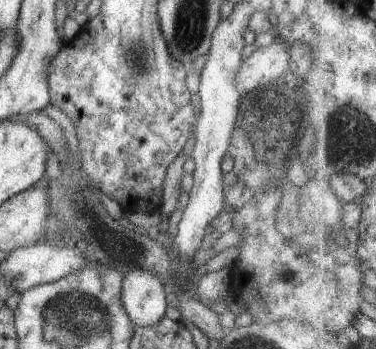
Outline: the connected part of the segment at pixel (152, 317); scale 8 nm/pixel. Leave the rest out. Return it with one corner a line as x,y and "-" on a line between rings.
133,269
133,271
122,275
121,304
134,327
151,327
159,319
165,317
165,308
167,307
165,295
163,284
157,279
157,275
153,275
151,271

